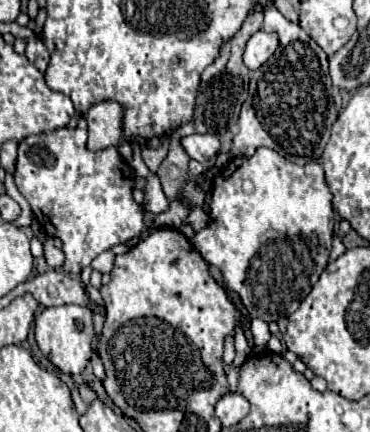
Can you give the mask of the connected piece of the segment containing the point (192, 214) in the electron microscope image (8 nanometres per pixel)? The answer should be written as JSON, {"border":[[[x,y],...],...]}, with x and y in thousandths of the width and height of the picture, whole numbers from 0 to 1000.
{"border":[[[511,472],[511,500],[500,509],[511,509],[511,519],[522,519],[522,537],[538,537],[543,528],[559,523],[559,495],[549,491],[543,477],[516,477]]]}

